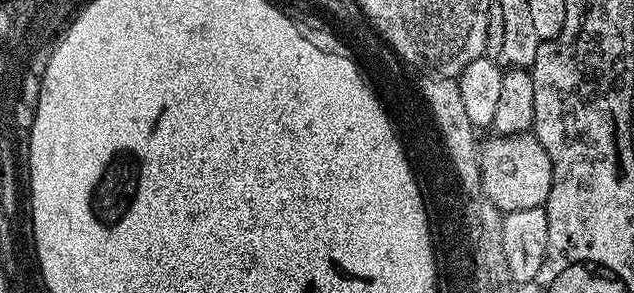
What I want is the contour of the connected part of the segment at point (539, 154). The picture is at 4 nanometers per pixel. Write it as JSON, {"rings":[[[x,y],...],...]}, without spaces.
{"rings":[[[532,131],[520,132],[518,136],[490,135],[490,140],[484,141],[480,149],[482,170],[482,188],[487,194],[490,205],[498,212],[514,212],[515,210],[531,210],[532,208],[544,208],[547,202],[547,194],[551,194],[551,182],[553,181],[553,167],[551,158],[547,158],[547,150],[539,146],[539,138],[535,138]]]}

